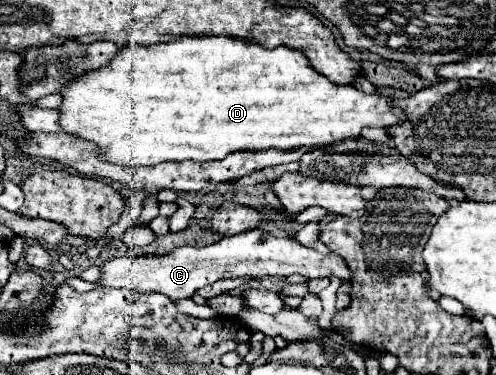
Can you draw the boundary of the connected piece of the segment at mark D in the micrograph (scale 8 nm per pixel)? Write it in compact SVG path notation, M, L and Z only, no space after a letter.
M184 35L172 43L158 43L152 47L140 47L140 45L126 45L122 49L122 55L112 59L106 67L98 71L90 71L84 77L68 83L68 87L60 93L64 97L64 103L60 105L60 125L66 133L72 133L76 137L84 137L88 141L94 141L100 149L102 155L112 161L112 163L122 163L122 165L156 165L162 161L214 161L214 159L224 159L228 153L234 151L266 151L266 149L278 149L278 151L292 151L292 149L302 149L302 147L324 147L332 145L338 141L346 139L358 139L362 129L366 127L384 127L390 129L392 125L404 123L408 117L404 115L402 109L394 107L390 103L390 97L380 95L380 93L364 93L356 89L354 85L336 85L328 81L328 77L320 75L310 67L310 61L306 59L304 51L292 49L292 47L276 47L276 49L264 49L260 43L248 41L248 39L234 39L226 35L218 37L190 37Z

